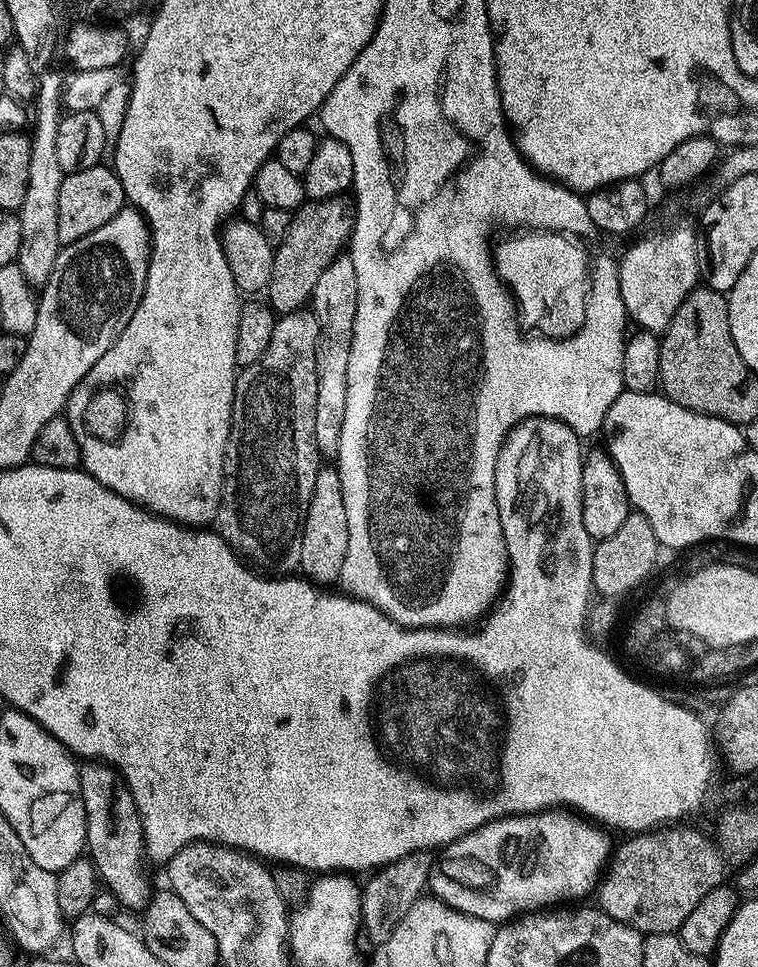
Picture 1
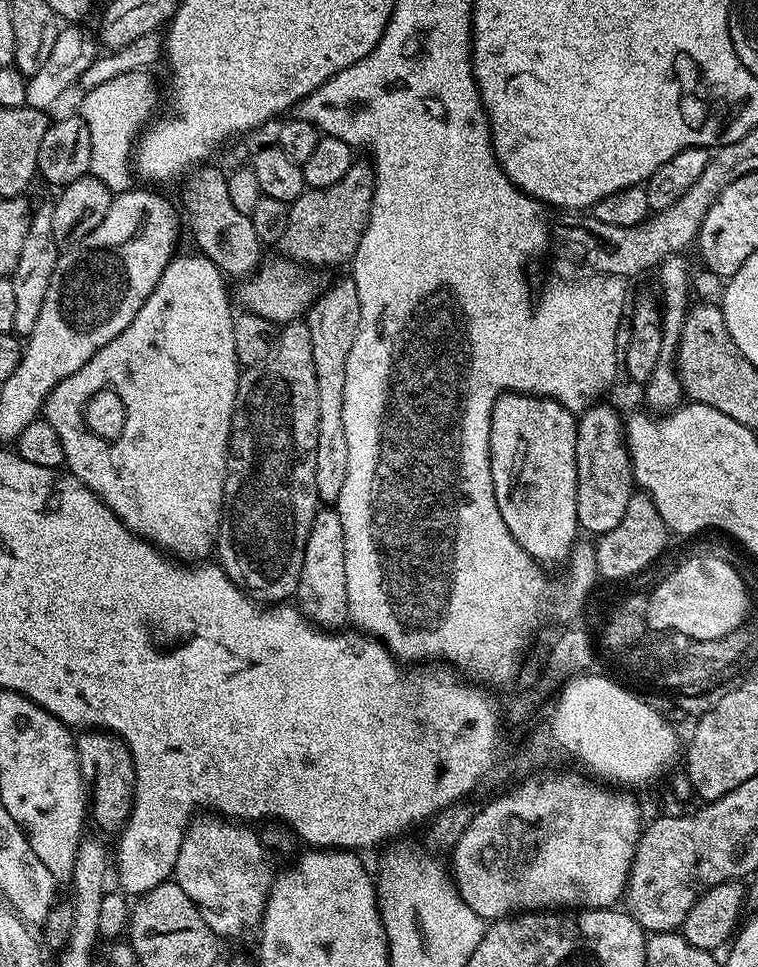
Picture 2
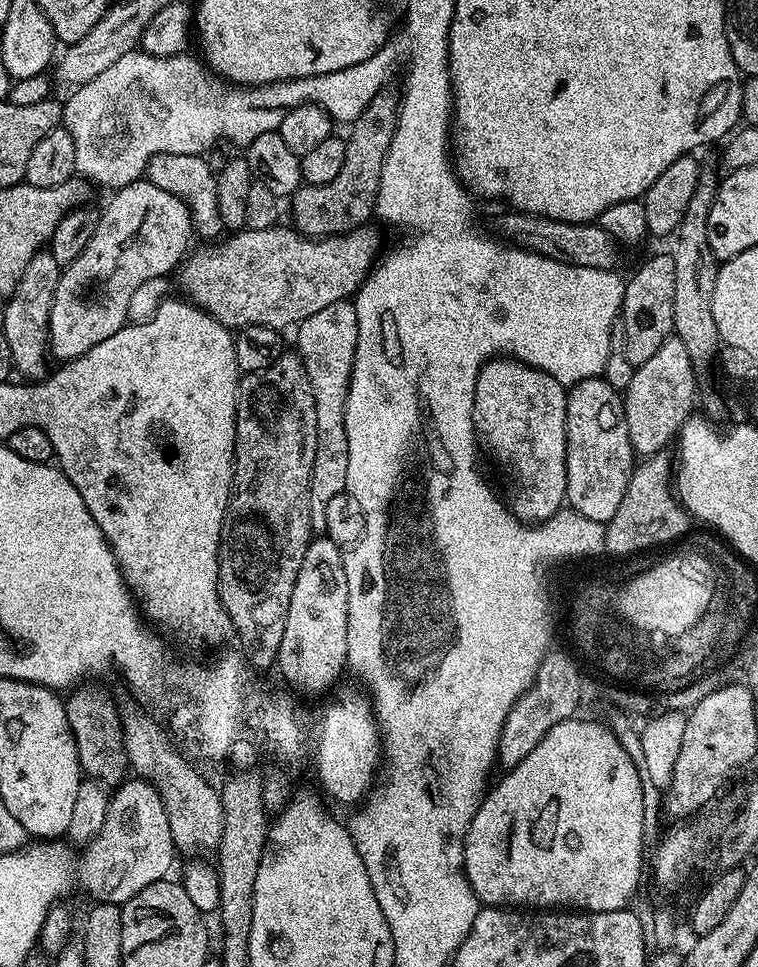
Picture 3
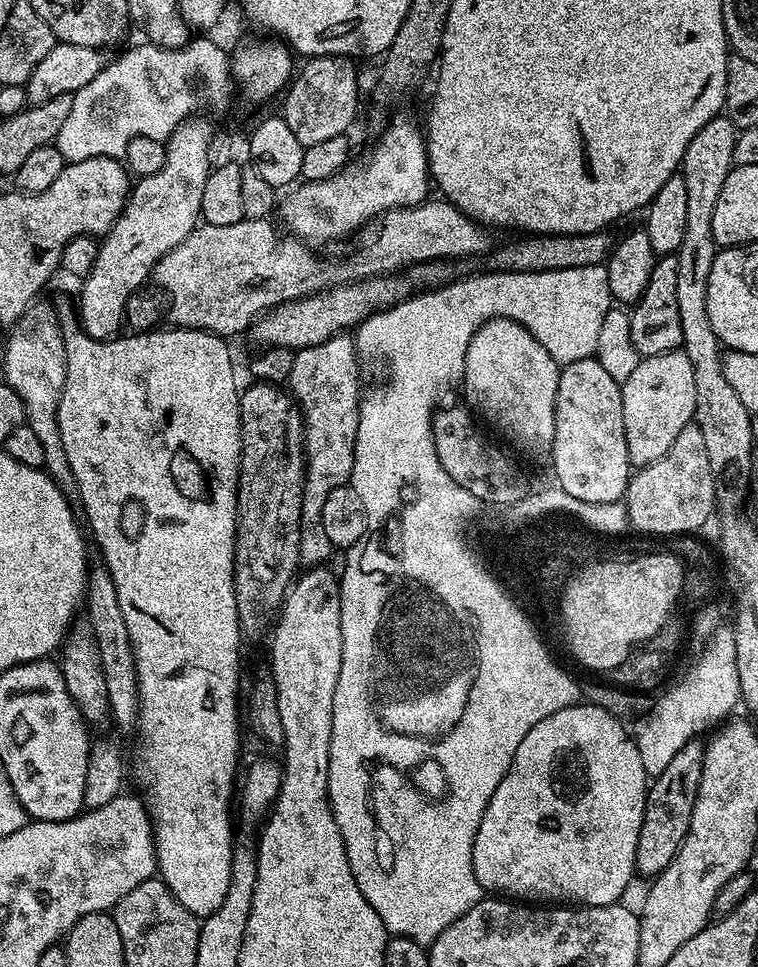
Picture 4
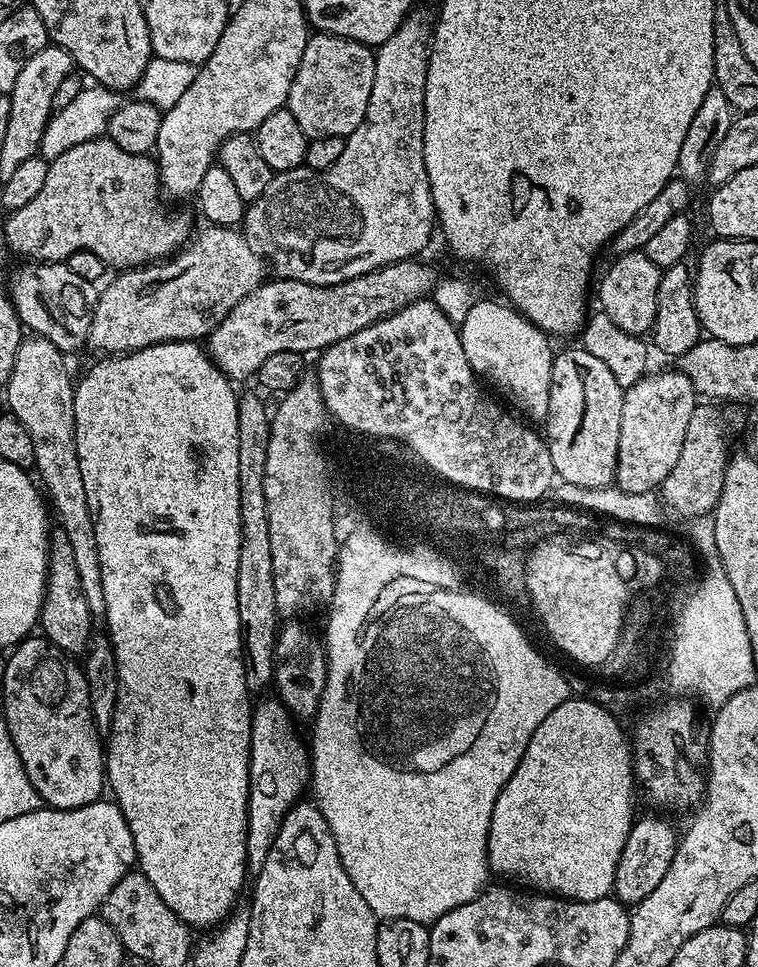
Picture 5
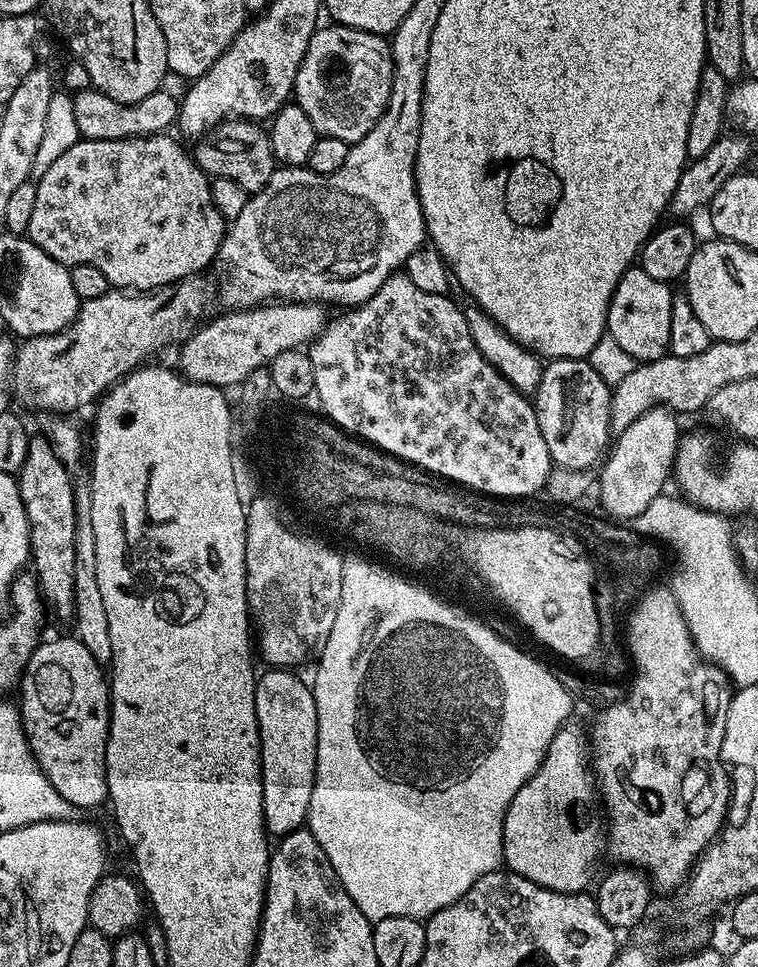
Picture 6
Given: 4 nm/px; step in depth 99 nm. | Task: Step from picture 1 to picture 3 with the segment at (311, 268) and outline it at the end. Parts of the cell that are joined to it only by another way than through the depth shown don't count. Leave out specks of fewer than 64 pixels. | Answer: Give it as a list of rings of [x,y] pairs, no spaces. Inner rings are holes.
[[[385,90],[379,92],[359,118],[352,121],[346,132],[346,162],[338,178],[329,184],[304,184],[290,197],[291,223],[297,232],[313,238],[340,236],[344,232],[365,227],[371,221],[368,219],[373,219],[382,166],[386,162],[390,142],[394,142],[397,115],[397,93]]]

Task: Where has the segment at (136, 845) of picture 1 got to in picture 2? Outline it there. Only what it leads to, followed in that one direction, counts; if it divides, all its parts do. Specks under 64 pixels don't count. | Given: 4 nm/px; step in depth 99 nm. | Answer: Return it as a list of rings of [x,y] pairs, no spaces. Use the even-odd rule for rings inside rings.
[[[84,730],[76,736],[76,753],[84,779],[90,820],[104,832],[119,833],[132,813],[136,793],[136,764],[127,744],[119,736],[103,730]]]

